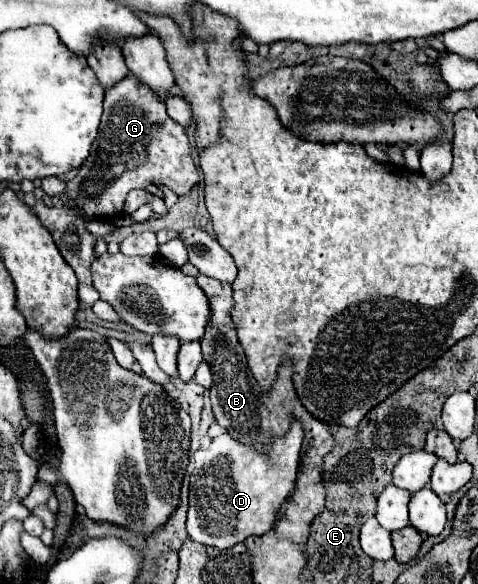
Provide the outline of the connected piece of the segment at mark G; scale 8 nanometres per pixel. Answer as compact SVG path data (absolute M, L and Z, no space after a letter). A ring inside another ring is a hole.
M135 76L123 78L115 86L107 88L101 128L91 146L91 154L79 168L77 176L67 182L69 206L61 198L53 198L51 208L43 202L35 204L37 218L55 238L55 244L65 262L77 272L79 302L83 306L91 306L99 300L99 292L93 288L91 280L95 238L87 232L85 224L93 218L111 218L115 214L123 214L125 196L133 188L145 190L151 184L167 186L175 194L183 196L197 184L197 180L199 174L191 158L185 128L167 116L159 94L147 88L141 80L135 80Z

